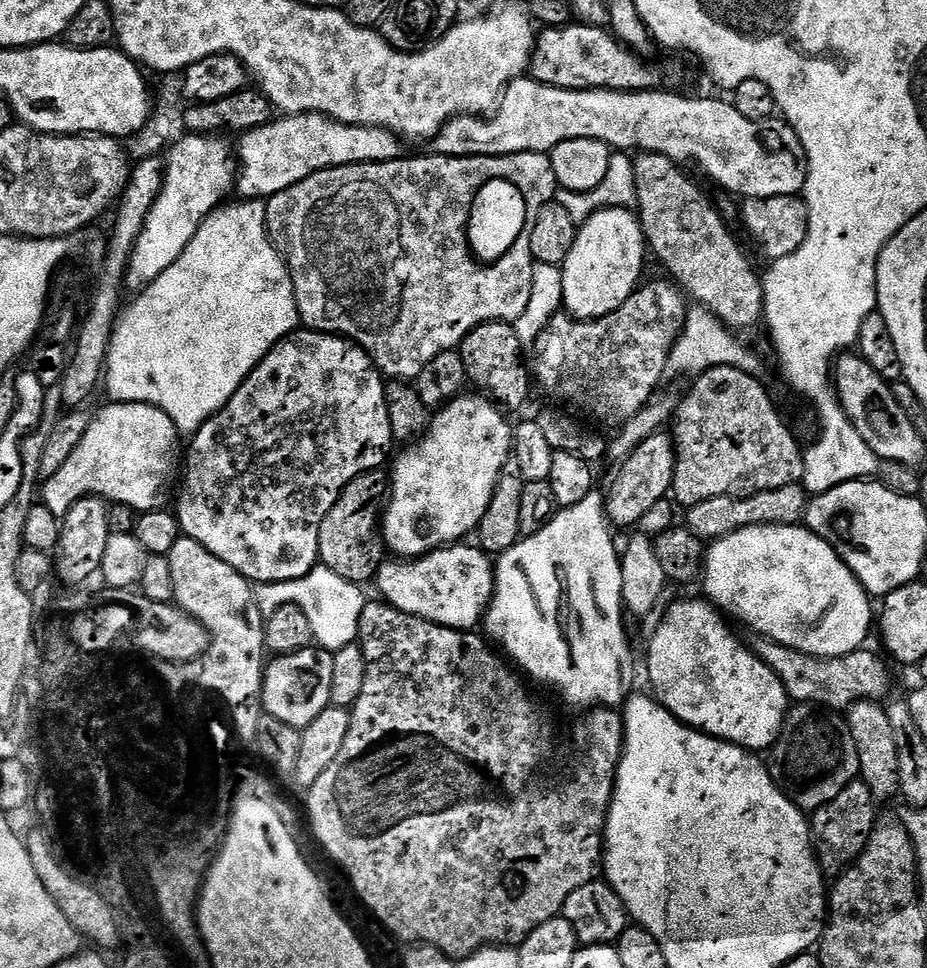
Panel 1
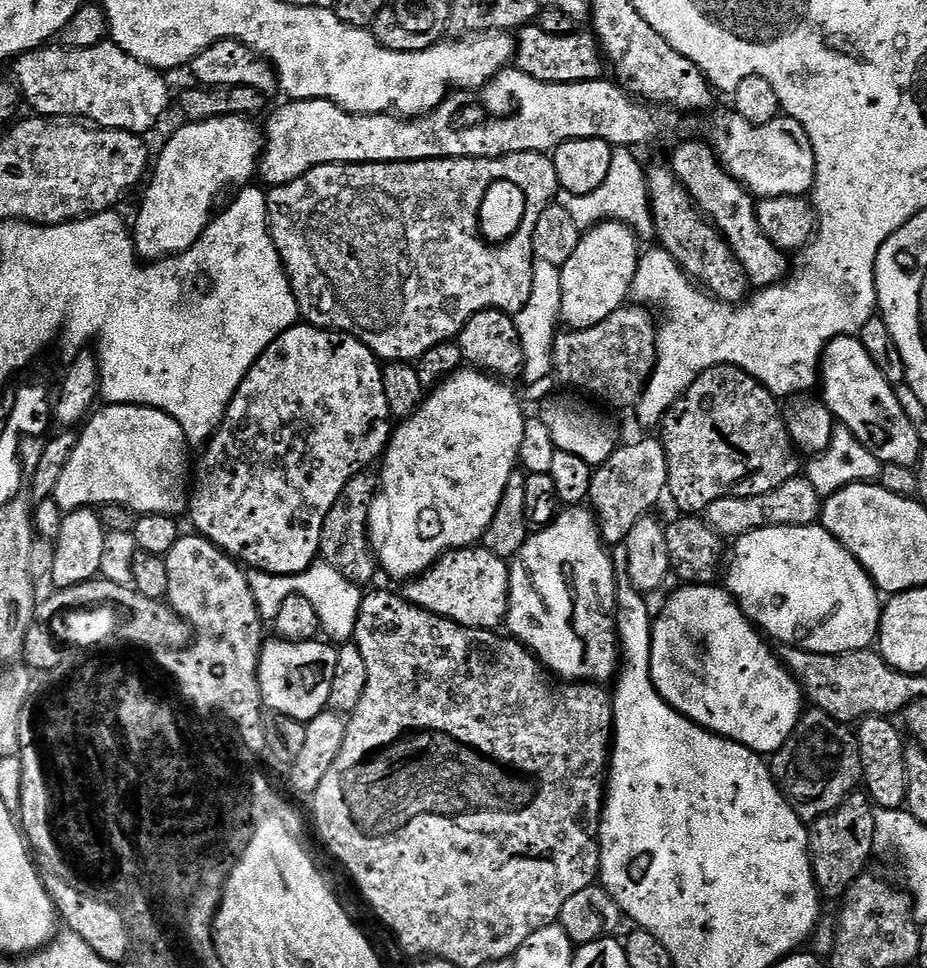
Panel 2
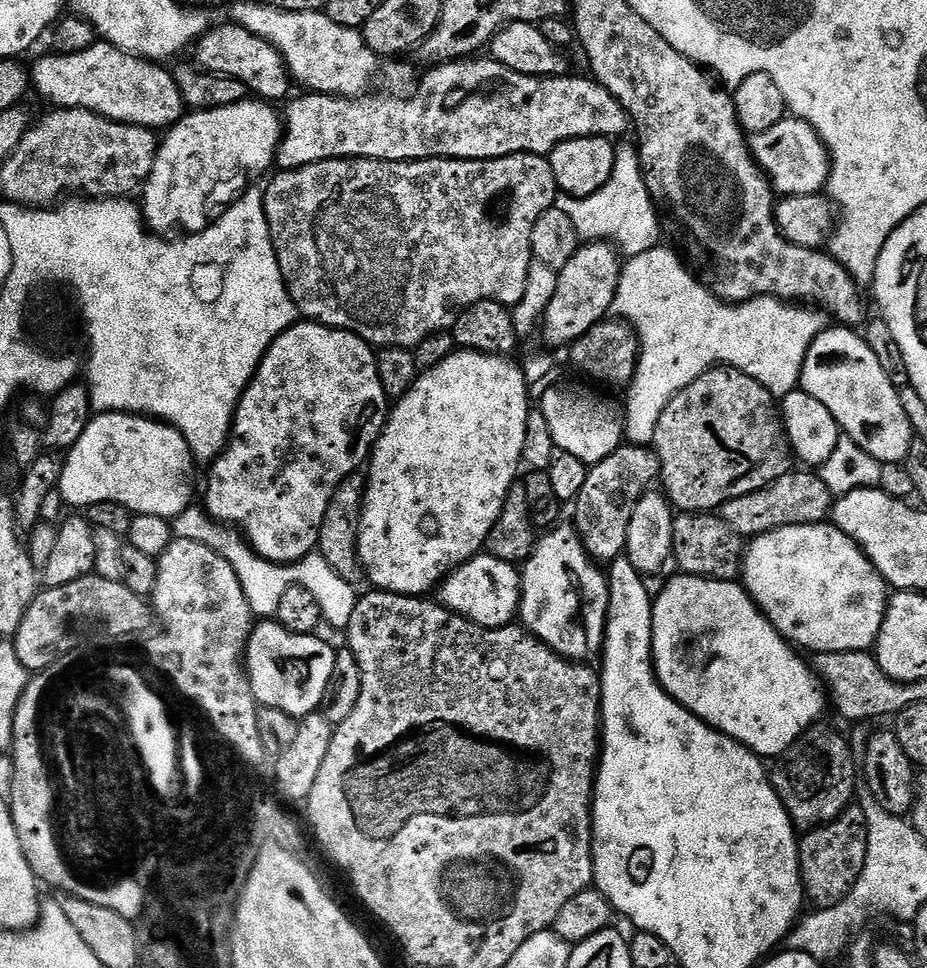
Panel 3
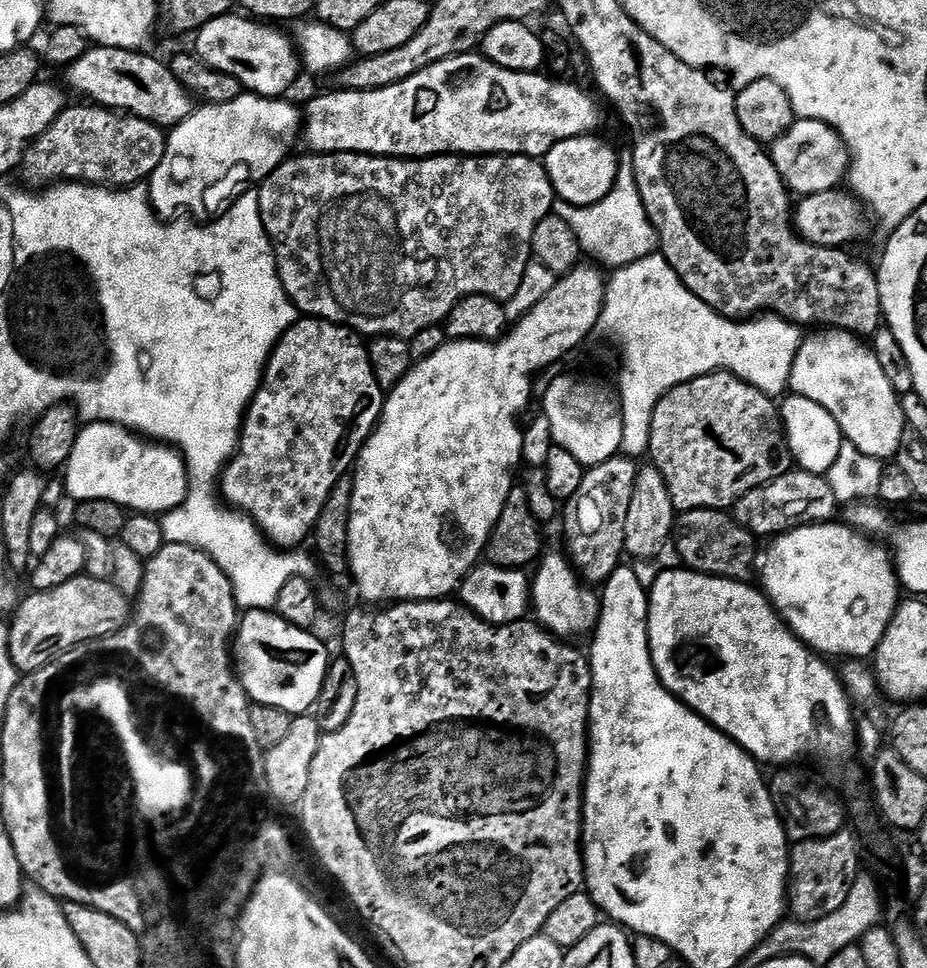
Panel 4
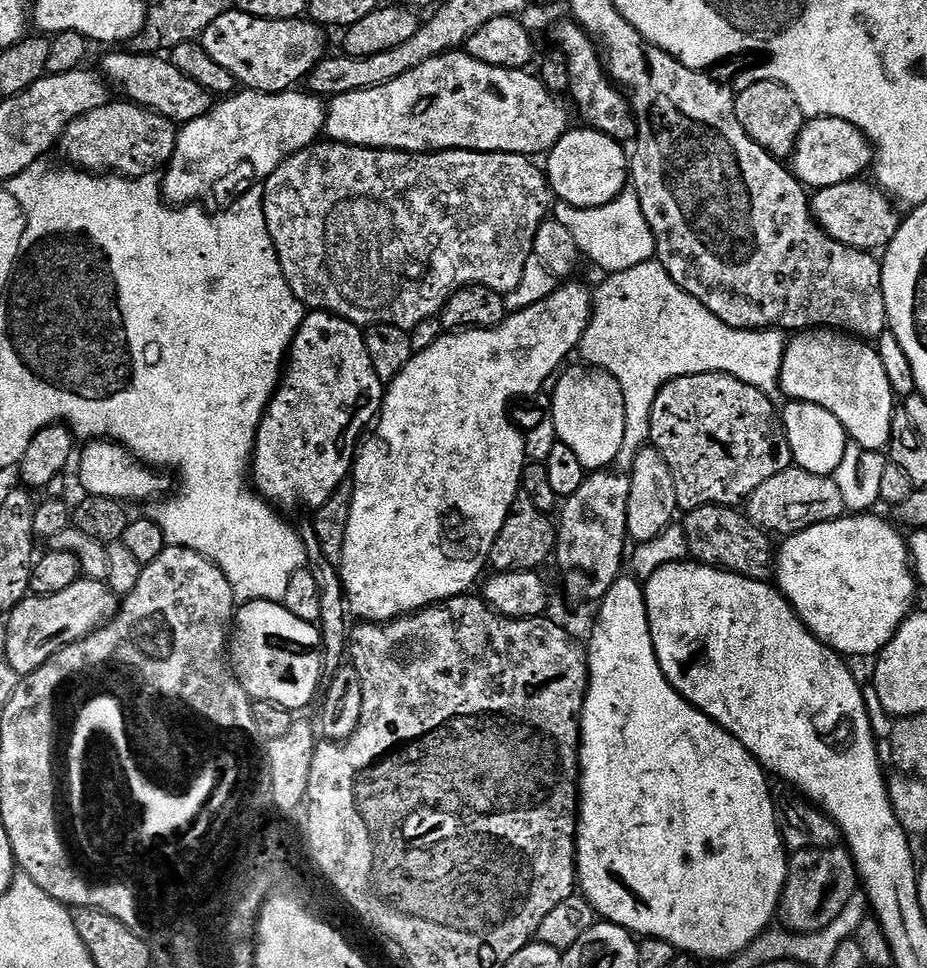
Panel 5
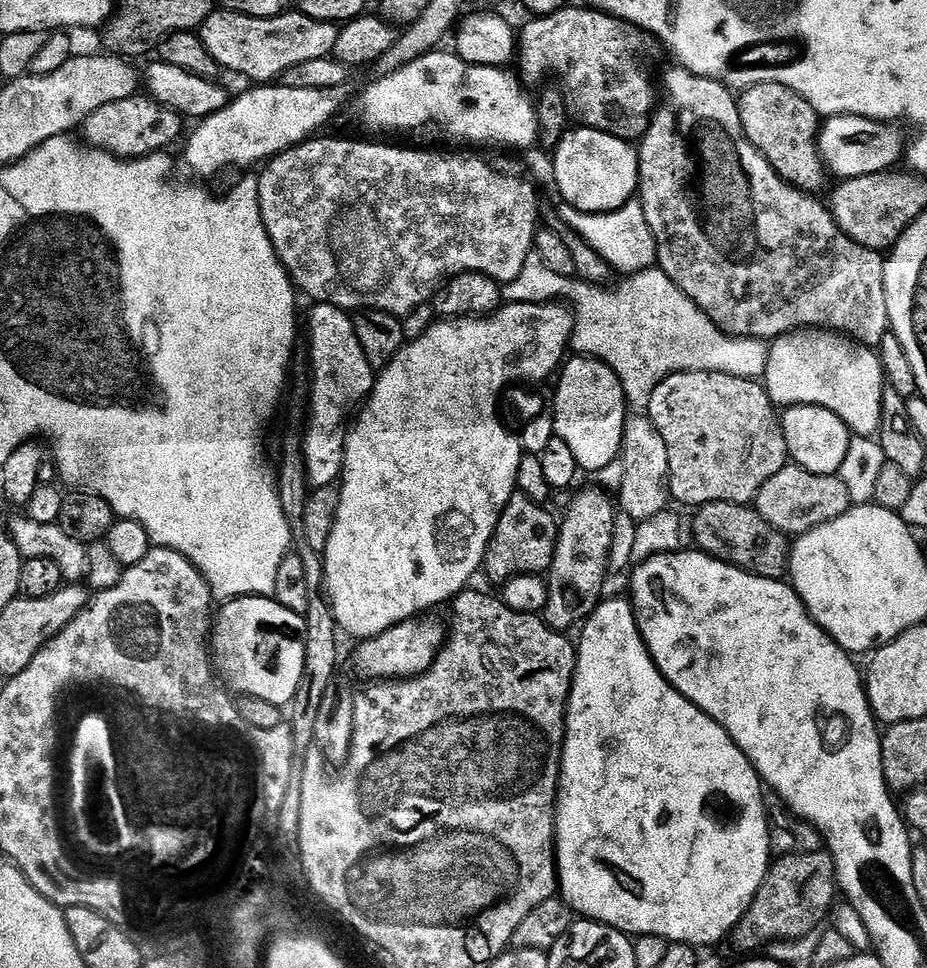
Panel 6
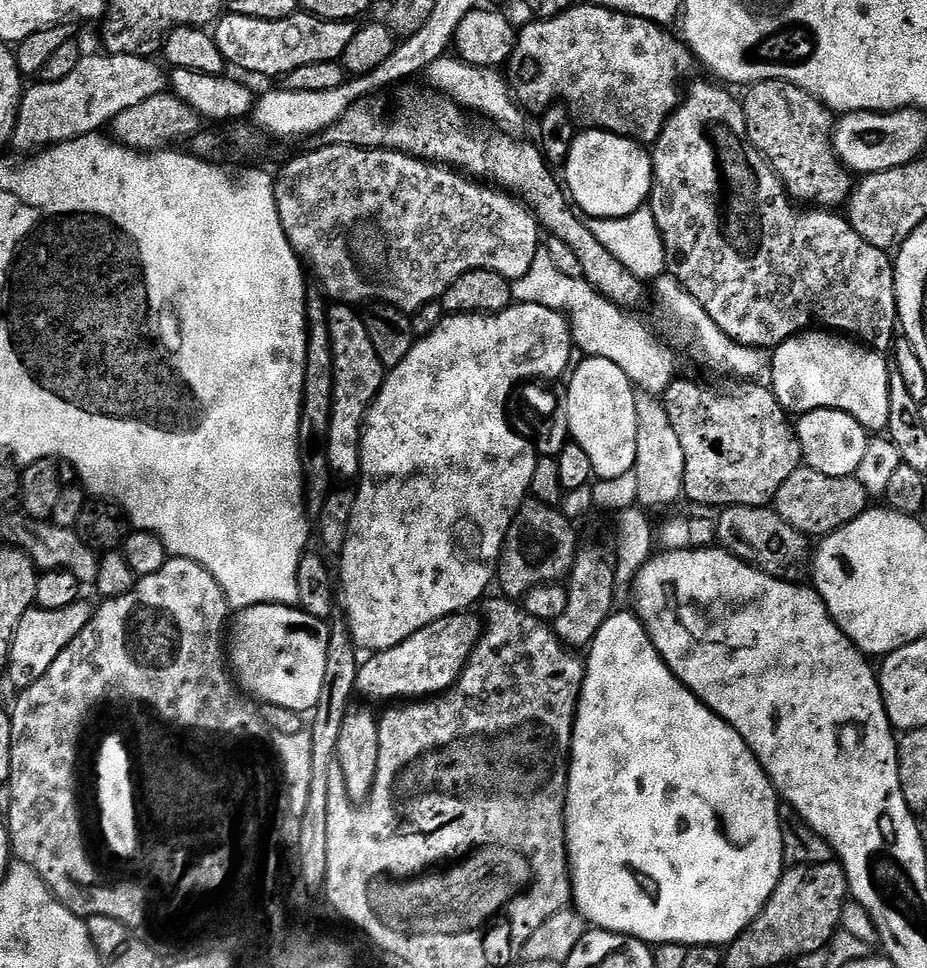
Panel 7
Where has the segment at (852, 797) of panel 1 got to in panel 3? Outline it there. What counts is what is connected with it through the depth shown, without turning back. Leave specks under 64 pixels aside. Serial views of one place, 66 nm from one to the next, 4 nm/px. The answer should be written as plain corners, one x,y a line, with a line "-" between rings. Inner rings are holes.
849,806
830,823
805,831
799,837
798,843
800,845
800,877
804,883
807,903
813,909
834,906
852,893
852,888
864,869
868,845
866,814
858,806

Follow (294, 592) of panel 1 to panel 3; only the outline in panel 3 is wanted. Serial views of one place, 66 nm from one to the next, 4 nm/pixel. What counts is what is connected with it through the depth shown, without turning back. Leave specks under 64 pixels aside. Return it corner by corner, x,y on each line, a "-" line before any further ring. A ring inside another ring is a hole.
234,530
230,538
208,540
205,545
210,546
210,550
214,550
222,558
226,558
230,566
234,566
234,574
238,574
238,582
242,582
242,590
246,594
246,602
250,602
253,617
275,617
282,594
290,587
305,587
317,599
321,617
326,624
328,622
330,627
340,630
347,630
350,626
350,618
354,615
354,606
358,599
357,589
350,582
346,582
346,578
338,578
338,574
330,570
326,558
322,558
319,554
306,556
295,564
275,564
263,560
260,555
252,551
247,540

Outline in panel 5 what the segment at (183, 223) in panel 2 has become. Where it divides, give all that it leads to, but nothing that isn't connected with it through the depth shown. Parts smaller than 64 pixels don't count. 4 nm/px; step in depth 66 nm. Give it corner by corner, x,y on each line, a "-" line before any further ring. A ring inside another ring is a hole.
240,90
235,94
213,103
206,114
194,118
183,125
176,133
174,154
168,159
162,172
162,195
169,205
188,206
199,196
204,196
223,176
231,174
235,168
249,164
260,178
267,178
290,159
294,153
308,148
321,139
328,109
321,97
307,90
289,90
286,92
254,92

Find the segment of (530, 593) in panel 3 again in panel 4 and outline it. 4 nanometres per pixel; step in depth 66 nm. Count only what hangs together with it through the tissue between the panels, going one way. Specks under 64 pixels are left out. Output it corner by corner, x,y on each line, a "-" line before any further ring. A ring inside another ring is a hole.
550,552
539,561
535,569
537,570
536,576
534,572
530,580
531,607
534,609
535,619
554,636
572,638
568,636
586,635
587,637
600,620
600,596
597,589
585,583
580,573
577,572
576,565
567,555
559,556
556,552

